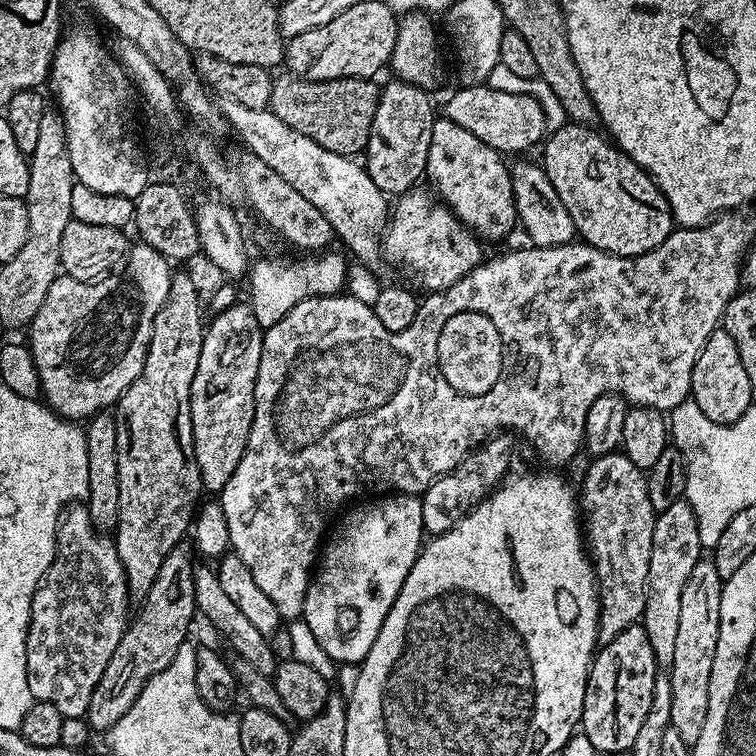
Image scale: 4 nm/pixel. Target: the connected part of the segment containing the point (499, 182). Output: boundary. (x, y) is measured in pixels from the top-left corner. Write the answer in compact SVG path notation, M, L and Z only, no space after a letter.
M437 118L430 134L430 150L426 158L426 180L431 191L452 213L475 232L481 241L500 240L517 227L516 203L512 189L512 173L504 165L505 157L486 142L474 138L470 130L462 130L458 122Z

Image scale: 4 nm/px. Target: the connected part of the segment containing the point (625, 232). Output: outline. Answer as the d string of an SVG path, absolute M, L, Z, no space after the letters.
M565 122L543 141L543 170L554 190L558 190L558 198L562 198L562 206L566 206L583 243L615 256L641 256L658 247L674 231L672 208L652 175L617 148L607 135L599 136L596 131L587 124Z

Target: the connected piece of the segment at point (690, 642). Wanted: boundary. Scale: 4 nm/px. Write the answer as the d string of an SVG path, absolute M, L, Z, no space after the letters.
M701 558L682 590L674 656L667 675L670 678L670 727L678 730L682 742L689 746L702 738L706 710L710 710L710 674L714 670L714 650L718 650L723 589L724 579L711 559Z

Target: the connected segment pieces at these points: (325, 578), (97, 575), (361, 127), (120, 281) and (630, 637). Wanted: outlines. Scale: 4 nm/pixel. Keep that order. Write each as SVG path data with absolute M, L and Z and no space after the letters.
M388 494L383 500L384 508L356 508L339 517L340 525L332 541L330 536L323 545L318 571L304 599L302 618L314 630L322 650L341 665L359 665L370 654L370 646L374 646L406 574L420 555L420 536L424 532L420 496Z
M69 507L64 515L60 517L60 526L56 533L54 562L50 562L50 570L46 570L44 580L38 586L38 590L32 599L32 620L28 623L28 637L26 638L26 687L30 690L33 701L41 700L42 702L50 702L54 706L58 706L58 710L62 710L65 718L72 718L72 716L83 717L87 713L90 706L90 694L94 694L94 686L98 686L98 678L102 678L102 670L106 670L106 662L110 662L114 650L118 650L118 642L122 638L125 628L128 627L130 619L128 604L130 605L130 597L128 595L126 574L122 570L122 562L116 553L113 537L99 532L93 526L90 522L90 514L87 507Z
M291 75L276 76L272 82L269 102L274 115L290 130L298 131L334 154L356 158L367 149L372 134L372 119L378 110L381 89L377 81L369 78L360 80L301 80Z
M136 242L131 245L119 274L101 276L91 282L61 274L57 276L54 286L46 290L42 307L38 314L34 314L30 325L30 347L38 366L43 399L57 417L68 422L84 422L89 416L111 409L122 393L136 381L138 374L142 374L150 346L150 334L154 330L154 318L170 294L174 272L168 268L171 268L170 261L158 254L158 250Z
M640 622L626 626L618 638L603 645L593 655L579 723L582 732L584 728L584 736L590 747L600 752L627 753L631 750L634 738L638 738L638 729L650 711L657 675L654 648Z

